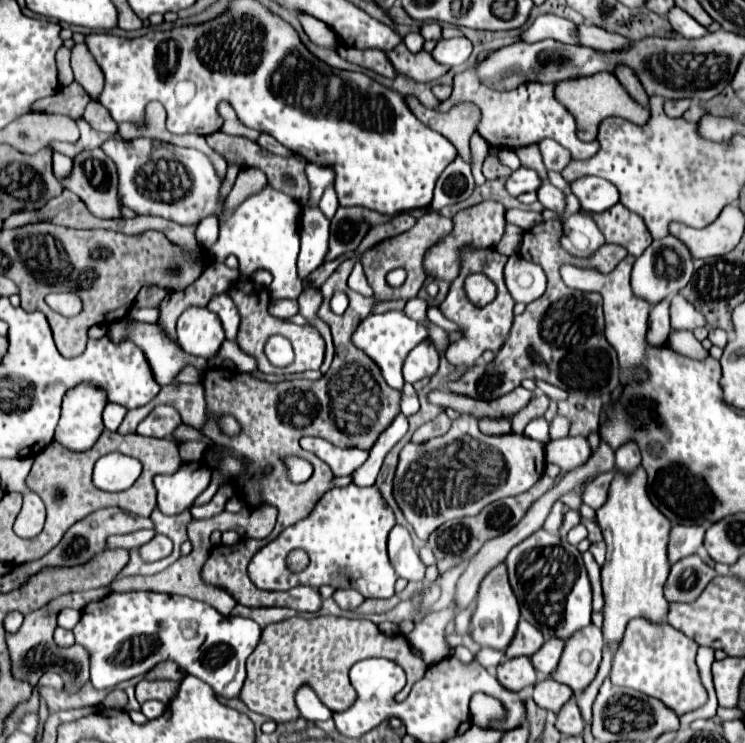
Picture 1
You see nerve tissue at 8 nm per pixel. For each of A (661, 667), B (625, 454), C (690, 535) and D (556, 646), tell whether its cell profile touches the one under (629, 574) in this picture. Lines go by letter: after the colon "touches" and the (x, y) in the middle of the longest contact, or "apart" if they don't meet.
A: touches (637, 618)
B: touches (630, 475)
C: touches (667, 546)
D: apart

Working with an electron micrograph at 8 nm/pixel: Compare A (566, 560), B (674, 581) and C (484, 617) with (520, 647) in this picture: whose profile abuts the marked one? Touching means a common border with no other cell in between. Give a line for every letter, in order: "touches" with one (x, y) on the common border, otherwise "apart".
A: touches (535, 627)
B: apart
C: touches (515, 635)

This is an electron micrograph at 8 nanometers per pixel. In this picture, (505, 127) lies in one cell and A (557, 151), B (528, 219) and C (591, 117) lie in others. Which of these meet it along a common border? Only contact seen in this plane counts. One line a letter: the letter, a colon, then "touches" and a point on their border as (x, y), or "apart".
A: touches (557, 143)
B: apart
C: touches (571, 115)

